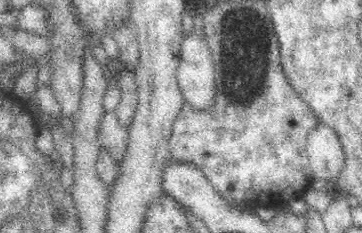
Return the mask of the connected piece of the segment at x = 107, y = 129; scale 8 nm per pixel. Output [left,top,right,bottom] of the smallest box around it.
[99,110,129,196]

